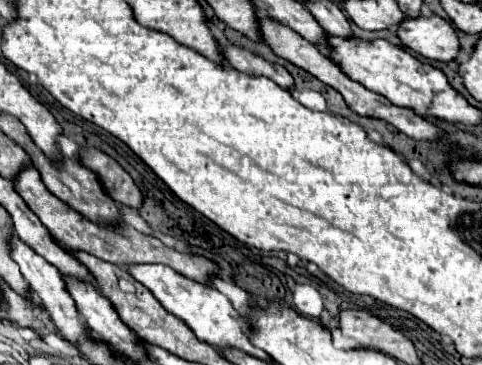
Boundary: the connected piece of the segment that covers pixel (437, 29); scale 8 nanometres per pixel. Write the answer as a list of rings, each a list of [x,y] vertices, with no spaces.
[[[420,15],[420,19],[406,17],[398,25],[396,35],[404,47],[436,61],[456,59],[460,49],[454,27],[438,15]]]

